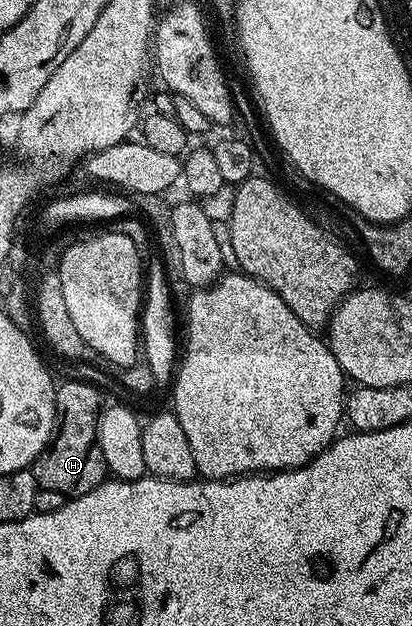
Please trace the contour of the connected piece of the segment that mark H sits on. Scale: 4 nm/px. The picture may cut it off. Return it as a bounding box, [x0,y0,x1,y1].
[30,380,108,498]

